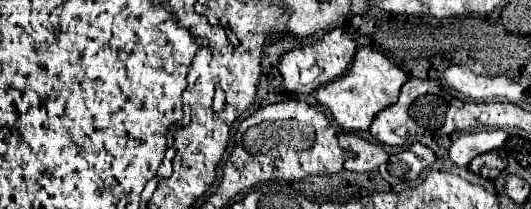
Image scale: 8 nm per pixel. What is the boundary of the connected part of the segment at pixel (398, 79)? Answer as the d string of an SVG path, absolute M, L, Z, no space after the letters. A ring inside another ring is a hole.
M364 46L356 52L356 56L348 68L350 70L346 70L346 74L322 84L312 96L316 98L316 102L320 102L322 106L326 106L332 112L332 116L340 124L340 128L368 130L372 118L382 108L394 104L394 100L398 98L400 86L408 80L408 76L394 62L390 62L384 54L380 54L368 46Z

